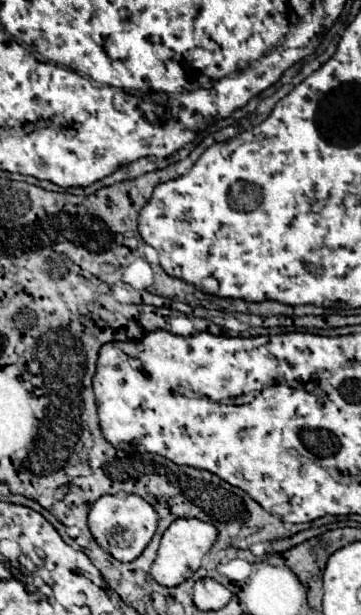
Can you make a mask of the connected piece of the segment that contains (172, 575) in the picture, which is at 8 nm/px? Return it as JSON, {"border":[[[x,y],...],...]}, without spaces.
{"border":[[[199,519],[173,521],[173,525],[169,525],[169,529],[161,537],[157,557],[149,569],[149,575],[163,587],[175,587],[187,581],[201,567],[201,557],[213,547],[215,539],[217,539],[217,529],[209,523],[203,523]]]}

